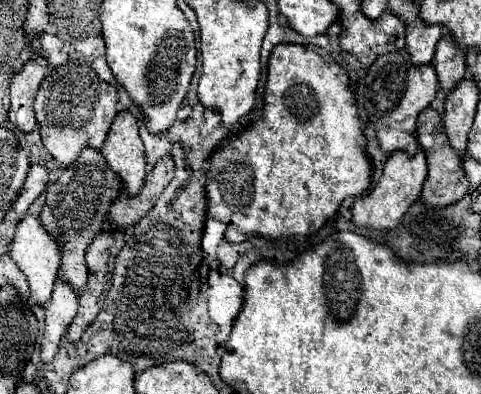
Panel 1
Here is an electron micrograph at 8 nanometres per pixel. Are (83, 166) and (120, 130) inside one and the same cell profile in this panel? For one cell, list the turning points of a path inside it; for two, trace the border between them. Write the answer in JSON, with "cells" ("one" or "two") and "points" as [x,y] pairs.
{"cells":"two","points":[[100,150],[101,154],[107,159],[109,166],[113,169],[113,172],[116,172],[121,177],[123,186]]}

